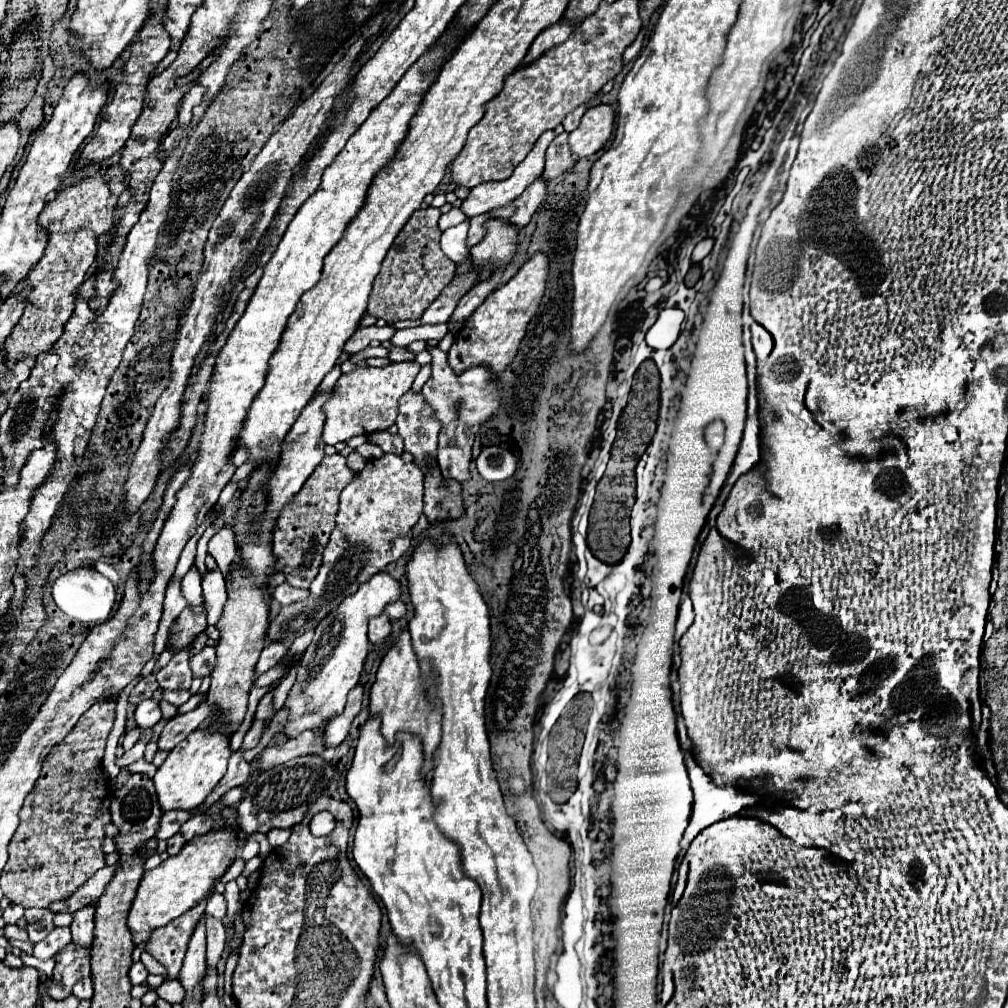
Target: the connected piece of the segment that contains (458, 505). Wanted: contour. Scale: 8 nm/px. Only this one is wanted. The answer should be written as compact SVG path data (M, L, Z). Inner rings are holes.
M436 467L424 477L424 515L428 519L460 519L464 515L462 485L444 479Z

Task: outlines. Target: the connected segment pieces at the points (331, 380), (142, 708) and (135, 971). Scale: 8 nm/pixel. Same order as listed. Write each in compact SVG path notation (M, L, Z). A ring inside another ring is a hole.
M336 364L332 370L324 377L322 383L319 385L317 392L319 393L326 393L328 391L331 391L338 379L341 376L341 368L340 365Z
M146 699L146 701L140 701L136 705L136 723L138 727L152 727L160 721L160 707L154 699Z
M134 963L134 965L130 967L128 977L130 977L130 983L132 983L132 985L140 985L140 983L144 983L144 981L146 981L148 971L146 971L146 967L144 967L142 963Z

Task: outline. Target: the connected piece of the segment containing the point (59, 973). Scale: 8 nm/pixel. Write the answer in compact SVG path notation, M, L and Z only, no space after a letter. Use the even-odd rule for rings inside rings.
M70 943L62 951L56 953L56 967L54 967L54 983L50 987L50 997L60 1001L72 995L72 987L76 981L90 975L90 953L82 947Z

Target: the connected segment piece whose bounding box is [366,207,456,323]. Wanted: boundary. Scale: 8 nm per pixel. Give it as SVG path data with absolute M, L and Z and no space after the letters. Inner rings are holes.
M436 207L418 209L400 229L388 255L382 261L380 273L374 279L374 287L368 297L368 315L384 319L386 323L396 323L402 319L420 319L420 315L438 297L438 293L454 279L456 263L448 259L440 249L440 215L440 209Z

